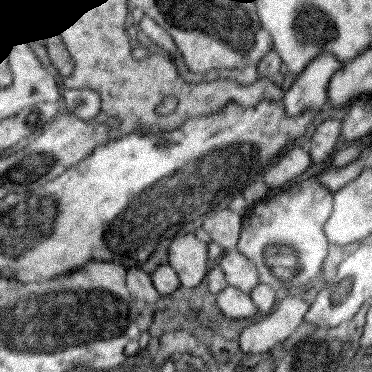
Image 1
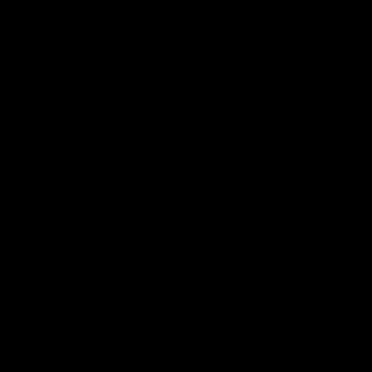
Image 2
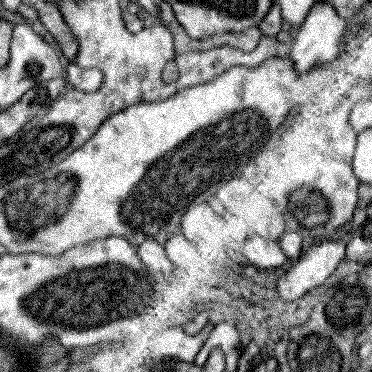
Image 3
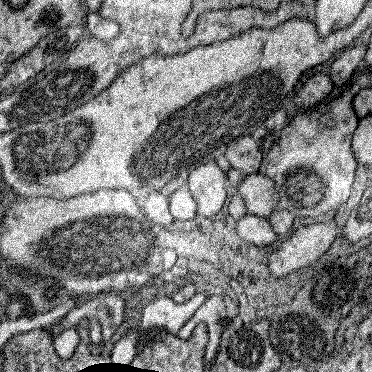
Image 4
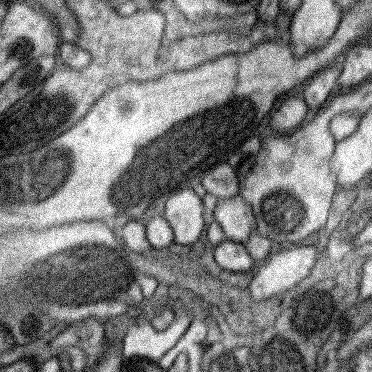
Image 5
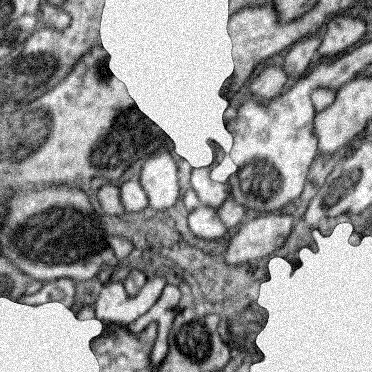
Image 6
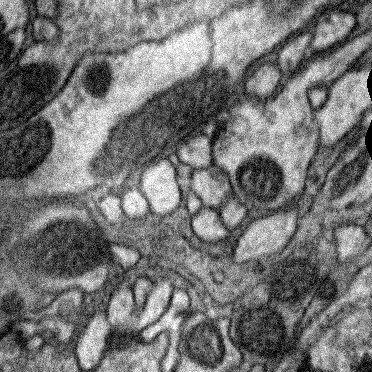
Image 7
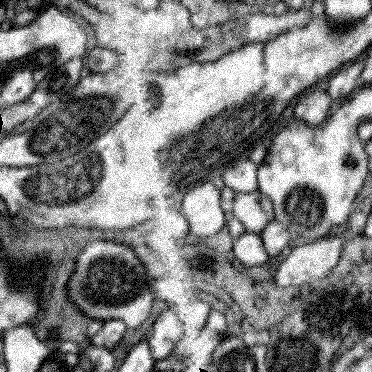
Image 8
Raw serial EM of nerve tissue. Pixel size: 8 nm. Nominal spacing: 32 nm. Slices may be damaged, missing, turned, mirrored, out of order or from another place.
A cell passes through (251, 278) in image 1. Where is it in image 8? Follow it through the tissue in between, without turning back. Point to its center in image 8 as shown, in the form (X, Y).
(254, 210)

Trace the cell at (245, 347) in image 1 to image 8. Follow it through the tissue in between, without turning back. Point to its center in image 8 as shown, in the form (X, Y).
(306, 264)

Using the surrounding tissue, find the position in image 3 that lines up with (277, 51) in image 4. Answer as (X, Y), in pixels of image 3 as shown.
(259, 88)

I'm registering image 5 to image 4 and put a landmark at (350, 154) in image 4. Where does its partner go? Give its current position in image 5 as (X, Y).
(327, 179)

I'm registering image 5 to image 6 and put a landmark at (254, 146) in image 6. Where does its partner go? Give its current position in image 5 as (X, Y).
(276, 177)

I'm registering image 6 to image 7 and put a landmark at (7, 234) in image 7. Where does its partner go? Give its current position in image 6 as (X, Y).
(3, 217)

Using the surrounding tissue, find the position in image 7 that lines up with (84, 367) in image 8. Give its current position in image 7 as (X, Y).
(44, 334)

